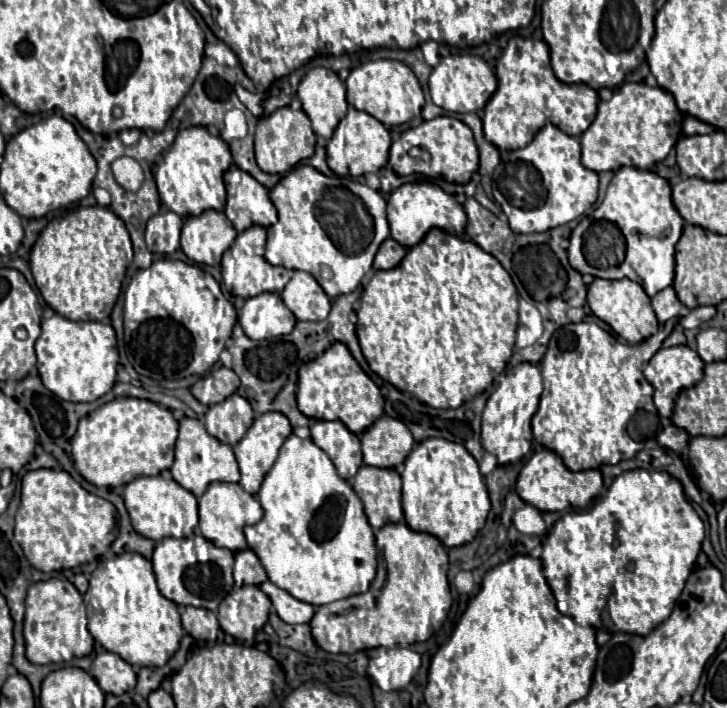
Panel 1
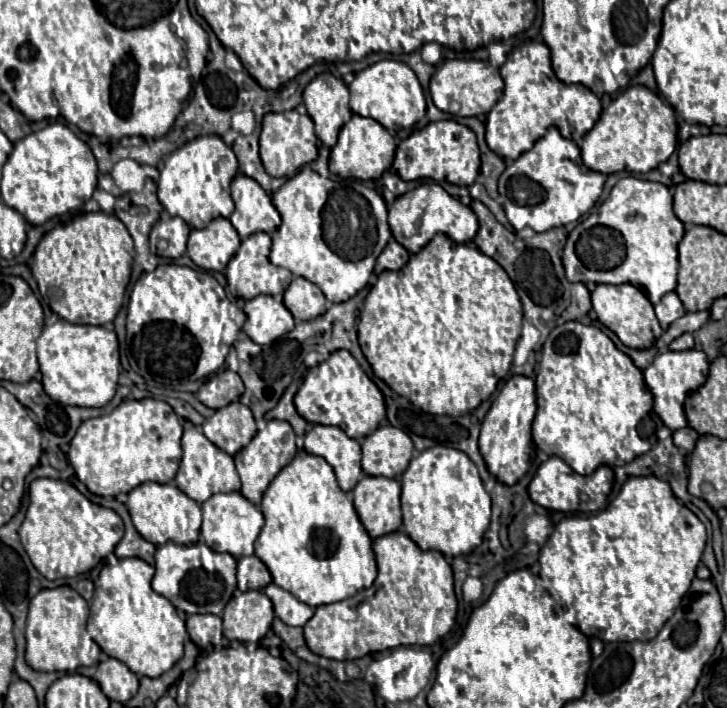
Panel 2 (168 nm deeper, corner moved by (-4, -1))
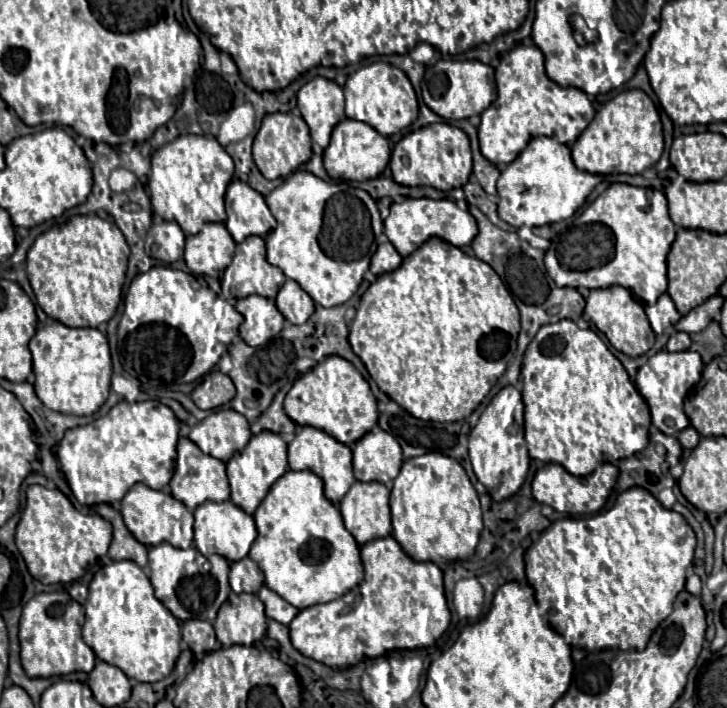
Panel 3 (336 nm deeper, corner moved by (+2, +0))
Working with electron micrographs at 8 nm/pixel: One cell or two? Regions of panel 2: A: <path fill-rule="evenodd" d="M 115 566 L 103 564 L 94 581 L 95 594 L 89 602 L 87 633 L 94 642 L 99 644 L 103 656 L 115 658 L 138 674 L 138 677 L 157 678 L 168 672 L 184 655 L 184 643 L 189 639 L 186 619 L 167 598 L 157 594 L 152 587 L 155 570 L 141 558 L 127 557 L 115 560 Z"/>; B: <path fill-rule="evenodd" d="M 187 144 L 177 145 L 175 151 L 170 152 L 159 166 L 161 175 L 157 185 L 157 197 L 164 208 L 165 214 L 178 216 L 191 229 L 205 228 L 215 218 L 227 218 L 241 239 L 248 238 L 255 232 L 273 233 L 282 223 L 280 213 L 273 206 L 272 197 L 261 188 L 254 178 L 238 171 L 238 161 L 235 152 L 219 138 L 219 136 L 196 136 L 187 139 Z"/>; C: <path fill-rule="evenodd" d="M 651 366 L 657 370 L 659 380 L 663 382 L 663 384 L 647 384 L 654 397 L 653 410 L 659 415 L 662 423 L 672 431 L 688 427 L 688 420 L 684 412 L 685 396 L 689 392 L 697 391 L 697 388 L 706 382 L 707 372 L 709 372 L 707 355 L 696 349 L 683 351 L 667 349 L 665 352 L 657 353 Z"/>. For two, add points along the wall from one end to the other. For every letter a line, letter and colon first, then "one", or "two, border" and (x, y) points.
A: one
B: two, border (238, 171), (229, 183), (229, 191), (234, 208), (228, 219)
C: one

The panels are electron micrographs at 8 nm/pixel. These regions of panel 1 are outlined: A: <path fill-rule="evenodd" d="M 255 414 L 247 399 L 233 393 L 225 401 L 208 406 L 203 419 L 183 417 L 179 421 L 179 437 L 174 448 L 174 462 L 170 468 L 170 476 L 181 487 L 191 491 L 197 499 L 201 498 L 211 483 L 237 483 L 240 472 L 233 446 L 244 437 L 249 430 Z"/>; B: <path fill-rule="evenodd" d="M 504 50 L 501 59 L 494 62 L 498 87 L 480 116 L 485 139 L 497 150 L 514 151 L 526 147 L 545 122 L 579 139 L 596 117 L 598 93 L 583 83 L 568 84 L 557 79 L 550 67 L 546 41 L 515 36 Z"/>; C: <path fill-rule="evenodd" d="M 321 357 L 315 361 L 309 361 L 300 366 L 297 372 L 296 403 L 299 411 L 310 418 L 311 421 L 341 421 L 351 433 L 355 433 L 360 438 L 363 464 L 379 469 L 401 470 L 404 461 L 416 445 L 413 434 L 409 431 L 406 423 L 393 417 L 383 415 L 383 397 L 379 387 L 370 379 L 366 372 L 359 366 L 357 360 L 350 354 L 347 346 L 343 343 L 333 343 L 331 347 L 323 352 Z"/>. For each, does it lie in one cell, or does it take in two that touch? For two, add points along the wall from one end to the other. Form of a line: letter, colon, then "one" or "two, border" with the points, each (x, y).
A: two, border (202, 419), (204, 428), (211, 435), (232, 446)
B: one
C: two, border (382, 416), (377, 418), (358, 436)

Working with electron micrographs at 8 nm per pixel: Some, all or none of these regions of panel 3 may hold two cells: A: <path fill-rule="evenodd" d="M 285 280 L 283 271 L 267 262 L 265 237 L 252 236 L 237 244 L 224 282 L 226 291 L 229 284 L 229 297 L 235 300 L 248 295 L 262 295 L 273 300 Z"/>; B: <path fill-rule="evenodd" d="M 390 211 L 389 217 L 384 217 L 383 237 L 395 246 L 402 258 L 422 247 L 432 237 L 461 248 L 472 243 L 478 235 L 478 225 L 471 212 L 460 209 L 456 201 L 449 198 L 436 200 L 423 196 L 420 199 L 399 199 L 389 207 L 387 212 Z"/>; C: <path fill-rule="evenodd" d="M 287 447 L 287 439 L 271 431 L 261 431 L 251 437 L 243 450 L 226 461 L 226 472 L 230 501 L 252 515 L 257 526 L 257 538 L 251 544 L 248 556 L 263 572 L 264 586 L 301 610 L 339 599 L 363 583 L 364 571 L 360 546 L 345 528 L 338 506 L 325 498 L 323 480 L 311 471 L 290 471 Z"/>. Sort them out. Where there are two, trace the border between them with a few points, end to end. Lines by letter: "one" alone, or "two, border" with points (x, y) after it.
A: one
B: one
C: two, border (288, 470), (270, 487), (256, 507), (253, 515)

